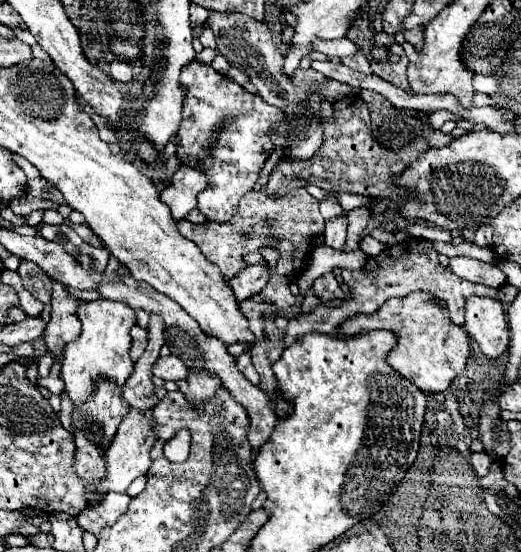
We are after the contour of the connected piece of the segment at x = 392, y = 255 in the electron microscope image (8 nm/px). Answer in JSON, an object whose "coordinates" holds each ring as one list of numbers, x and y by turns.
{"coordinates":[[408,240,408,242,400,242,392,248,386,248,382,254,368,258,366,266,362,270,356,272,348,272,342,270,342,278,348,280,348,286,352,290,350,300,346,300,342,306,338,308,328,308,328,306,318,306,312,314,308,316,300,316,300,318,292,318,286,326,286,334,284,334,284,344,290,346,294,342,298,342,300,338,304,338,310,332,318,332,318,334,334,334,336,326,340,322,344,322,346,318,354,316,354,314,368,314,378,310,388,298,404,298,410,292,418,292,424,290,428,294,432,294,434,298,440,298,448,312,450,312,450,320,458,326,464,324,464,302,470,296,486,296,486,298,496,298,498,300,498,288,492,286,484,286,484,284,474,284,462,278,456,278,456,274,452,274,450,268,442,268,438,264,438,254,432,248,432,244,428,240]]}

